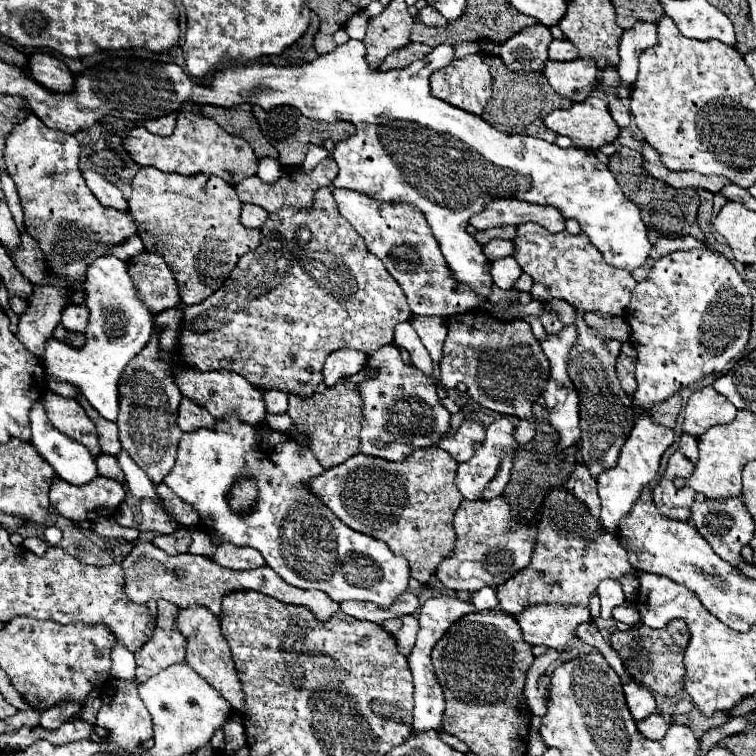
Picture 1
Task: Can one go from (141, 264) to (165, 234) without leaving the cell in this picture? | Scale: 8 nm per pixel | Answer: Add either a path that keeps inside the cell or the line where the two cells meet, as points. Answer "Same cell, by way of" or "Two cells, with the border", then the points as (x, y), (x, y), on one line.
Two cells, with the border (145, 250), (162, 256), (168, 264), (178, 286), (181, 305)

